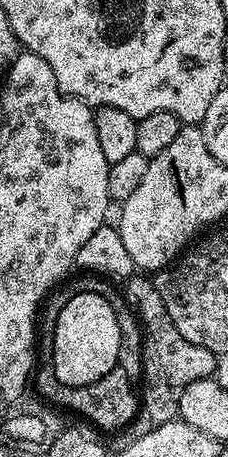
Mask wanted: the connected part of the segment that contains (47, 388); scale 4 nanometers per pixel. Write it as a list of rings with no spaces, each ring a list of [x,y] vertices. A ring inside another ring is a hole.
[[[49,311],[42,314],[37,327],[37,368],[35,380],[39,393],[47,401],[52,401],[55,405],[64,405],[67,409],[72,409],[75,413],[80,413],[84,422],[90,423],[104,434],[115,433],[118,429],[123,429],[135,416],[140,416],[141,401],[137,396],[136,386],[116,367],[109,371],[97,383],[89,383],[85,387],[69,387],[63,385],[56,378],[56,371],[53,370],[53,338],[56,334],[57,312]]]

